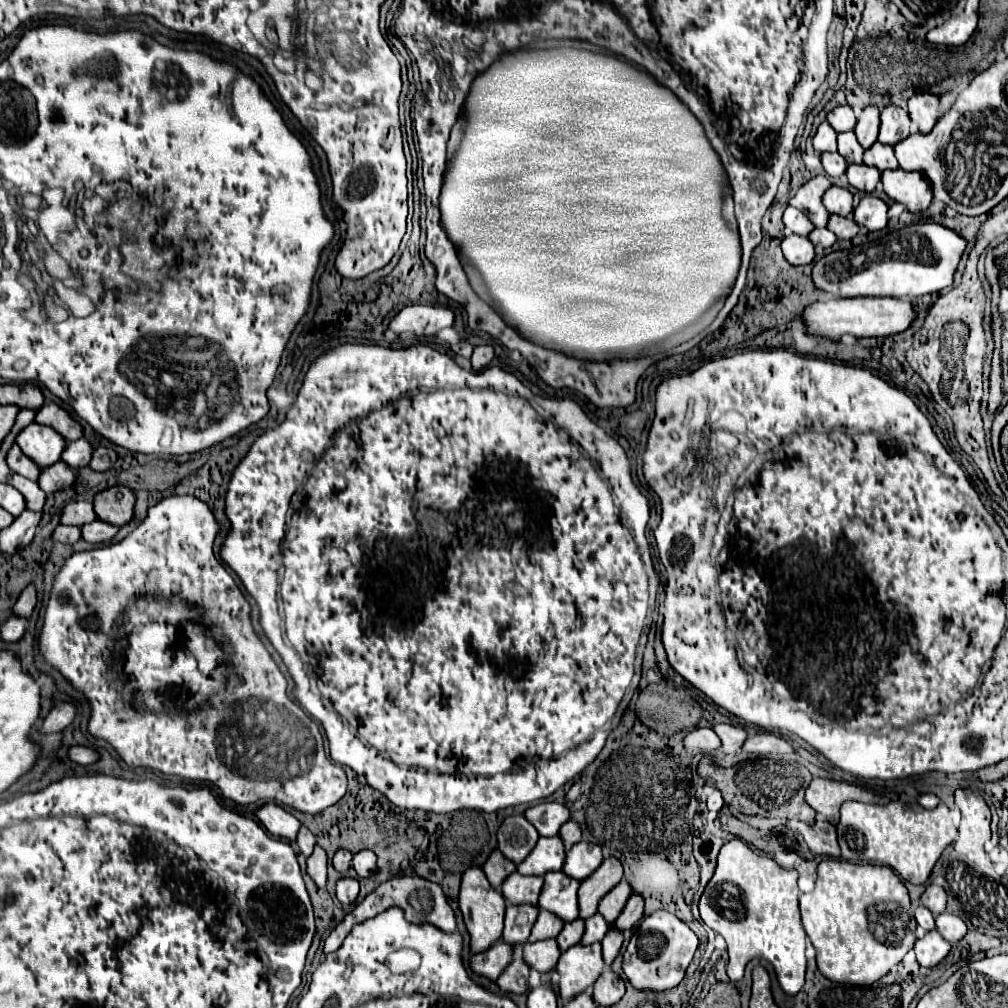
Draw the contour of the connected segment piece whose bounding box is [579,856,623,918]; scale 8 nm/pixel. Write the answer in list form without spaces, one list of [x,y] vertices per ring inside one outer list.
[[[609,856],[601,862],[601,866],[593,872],[593,876],[585,878],[579,888],[579,908],[581,918],[589,918],[597,912],[599,900],[623,880],[623,864],[615,856]]]

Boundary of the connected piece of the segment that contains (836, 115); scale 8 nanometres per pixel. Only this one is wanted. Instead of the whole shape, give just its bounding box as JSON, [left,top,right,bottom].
[827,106,855,132]

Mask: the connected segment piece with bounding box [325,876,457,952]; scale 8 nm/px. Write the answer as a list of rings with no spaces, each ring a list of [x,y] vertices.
[[[395,876],[395,878],[391,878],[391,880],[383,882],[383,884],[379,884],[371,894],[365,896],[365,900],[363,900],[359,906],[355,906],[355,910],[351,910],[351,912],[335,926],[335,930],[333,930],[333,932],[327,936],[327,940],[325,940],[325,952],[335,952],[335,950],[343,944],[345,936],[349,934],[349,930],[351,930],[355,924],[363,922],[365,918],[373,918],[373,916],[381,914],[383,910],[387,910],[387,908],[391,908],[391,906],[401,906],[403,912],[405,912],[405,918],[407,918],[409,922],[425,924],[425,922],[429,920],[429,924],[433,924],[433,926],[437,926],[437,928],[441,928],[441,930],[445,930],[445,932],[455,932],[455,928],[457,928],[455,912],[453,912],[449,900],[447,900],[447,896],[445,896],[445,892],[443,892],[443,888],[441,888],[439,884],[429,882],[429,880],[425,880],[425,878],[419,878],[419,876]]]

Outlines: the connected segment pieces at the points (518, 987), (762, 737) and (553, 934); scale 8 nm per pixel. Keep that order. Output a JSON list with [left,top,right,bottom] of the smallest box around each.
[[497,956,531,994],[743,732,793,756],[529,910,563,942]]

